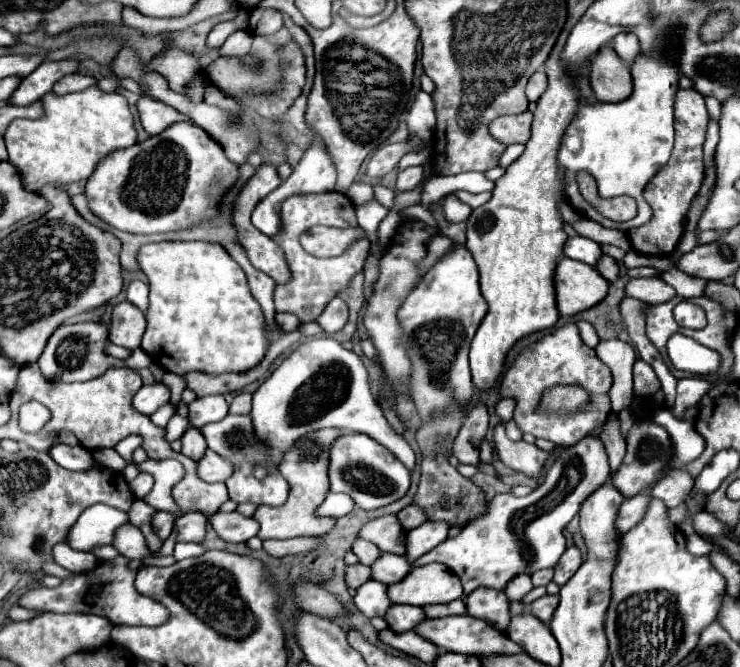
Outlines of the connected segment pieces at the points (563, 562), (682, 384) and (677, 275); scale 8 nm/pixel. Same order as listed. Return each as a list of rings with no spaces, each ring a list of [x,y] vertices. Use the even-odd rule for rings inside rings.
[[[575,545],[569,547],[569,549],[561,555],[559,563],[555,565],[555,577],[553,577],[553,581],[555,581],[557,585],[567,583],[567,581],[573,577],[573,573],[581,567],[581,563],[583,563],[581,551],[579,551]]]
[[[679,379],[677,381],[677,403],[675,403],[675,409],[673,409],[673,415],[677,419],[681,419],[683,411],[691,405],[697,405],[701,395],[705,395],[705,391],[709,391],[711,383],[703,381],[703,379]]]
[[[675,267],[671,271],[667,271],[667,273],[661,273],[661,279],[667,281],[677,293],[685,295],[685,299],[701,297],[705,293],[705,287],[707,287],[707,279],[689,277],[689,275],[685,275],[683,271],[679,271]]]

